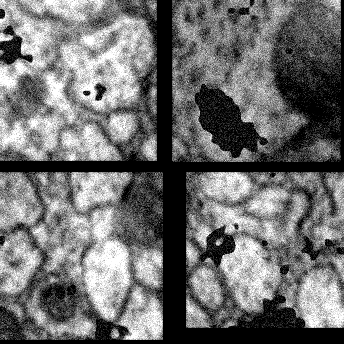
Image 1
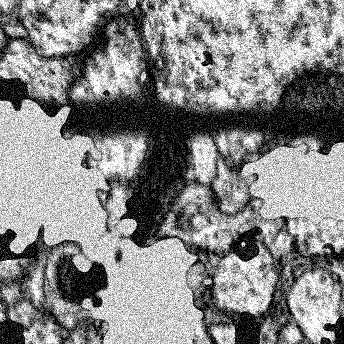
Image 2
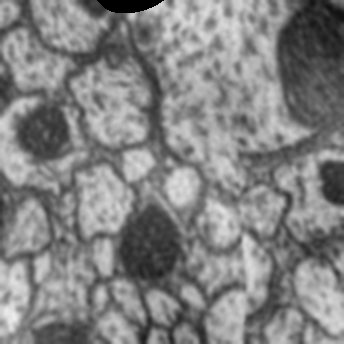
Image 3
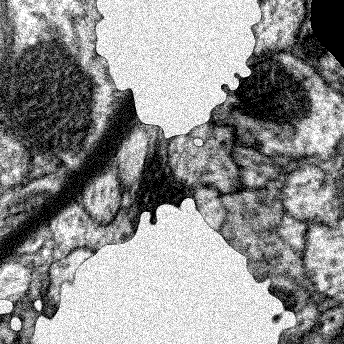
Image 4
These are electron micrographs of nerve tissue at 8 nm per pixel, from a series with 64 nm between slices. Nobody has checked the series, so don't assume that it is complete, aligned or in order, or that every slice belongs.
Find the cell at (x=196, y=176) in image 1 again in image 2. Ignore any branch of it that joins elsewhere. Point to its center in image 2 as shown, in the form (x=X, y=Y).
(x=232, y=190)

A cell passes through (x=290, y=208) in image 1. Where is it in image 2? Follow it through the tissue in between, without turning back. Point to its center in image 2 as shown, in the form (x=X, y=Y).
(x=215, y=232)

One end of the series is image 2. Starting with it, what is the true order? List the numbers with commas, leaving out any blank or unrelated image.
2, 4, 3, 1

